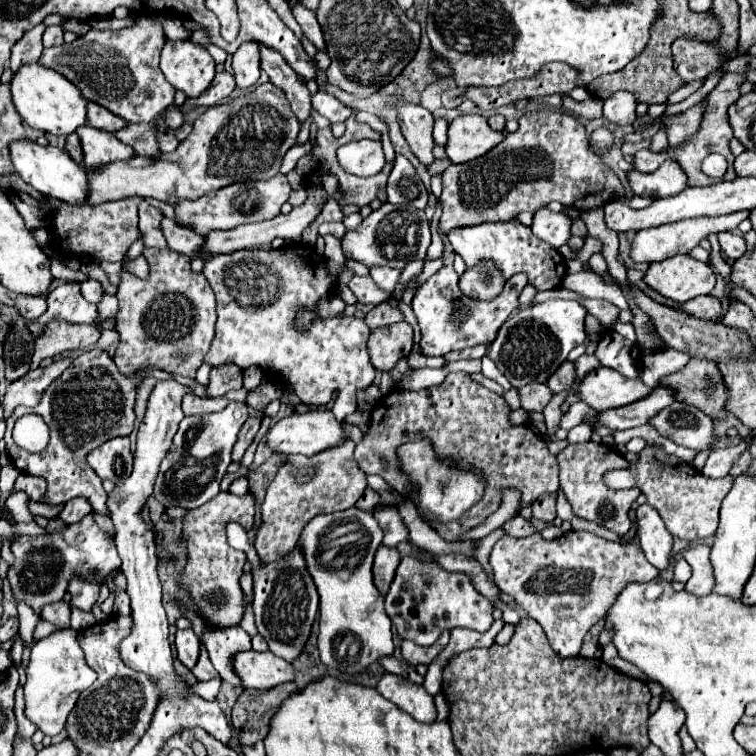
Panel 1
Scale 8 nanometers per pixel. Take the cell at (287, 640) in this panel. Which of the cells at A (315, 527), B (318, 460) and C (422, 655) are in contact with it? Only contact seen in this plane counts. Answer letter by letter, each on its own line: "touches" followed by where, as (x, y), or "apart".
A: touches (310, 576)
B: touches (282, 558)
C: apart

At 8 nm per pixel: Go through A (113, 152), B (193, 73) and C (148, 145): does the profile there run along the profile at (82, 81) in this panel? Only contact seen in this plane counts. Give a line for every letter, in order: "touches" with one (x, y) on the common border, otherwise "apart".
A: apart
B: touches (161, 70)
C: touches (140, 122)

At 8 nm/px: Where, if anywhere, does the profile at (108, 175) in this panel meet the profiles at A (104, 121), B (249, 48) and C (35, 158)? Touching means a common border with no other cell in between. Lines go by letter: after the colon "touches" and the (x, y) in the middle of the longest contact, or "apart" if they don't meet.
A: apart
B: touches (250, 89)
C: touches (86, 184)

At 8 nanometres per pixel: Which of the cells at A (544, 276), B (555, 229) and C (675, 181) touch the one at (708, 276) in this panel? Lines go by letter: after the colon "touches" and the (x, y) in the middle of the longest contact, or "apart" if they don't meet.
A: apart
B: apart
C: apart

